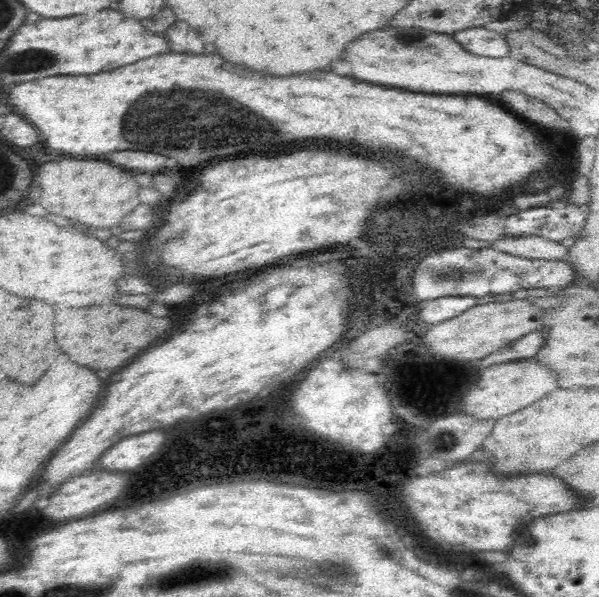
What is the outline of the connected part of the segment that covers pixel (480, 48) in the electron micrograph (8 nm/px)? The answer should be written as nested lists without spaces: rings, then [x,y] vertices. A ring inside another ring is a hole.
[[[474,27],[453,32],[452,39],[462,45],[470,54],[488,58],[502,58],[508,55],[508,43],[504,36],[483,27]]]

